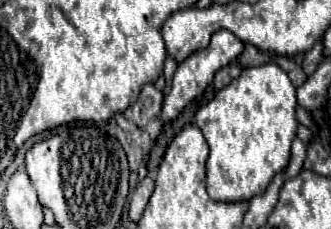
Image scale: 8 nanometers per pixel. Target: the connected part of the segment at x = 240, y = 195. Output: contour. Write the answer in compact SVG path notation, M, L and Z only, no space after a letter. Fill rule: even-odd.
M269 63L261 67L243 69L239 79L231 81L227 87L217 91L215 97L195 113L195 123L205 135L207 145L211 149L207 159L207 193L213 201L223 203L247 201L253 195L265 191L277 173L285 171L285 167L289 165L295 129L299 125L295 119L295 105L297 105L295 85L281 67Z

